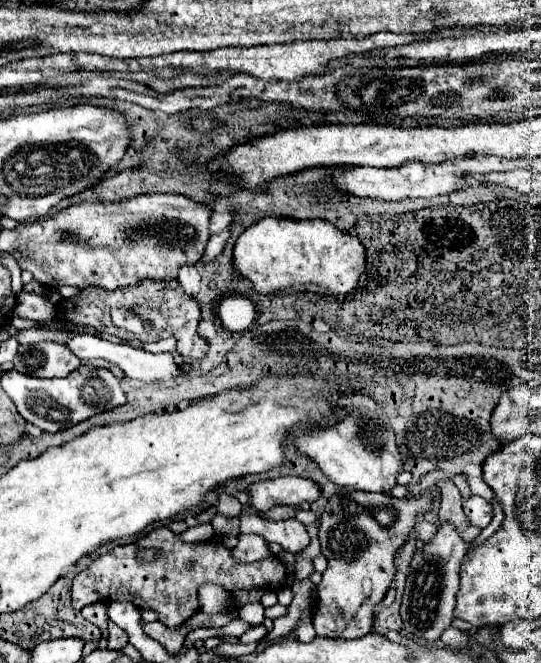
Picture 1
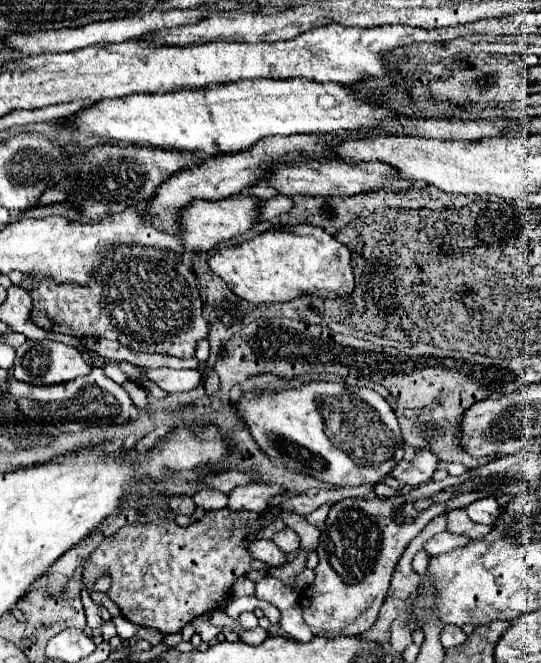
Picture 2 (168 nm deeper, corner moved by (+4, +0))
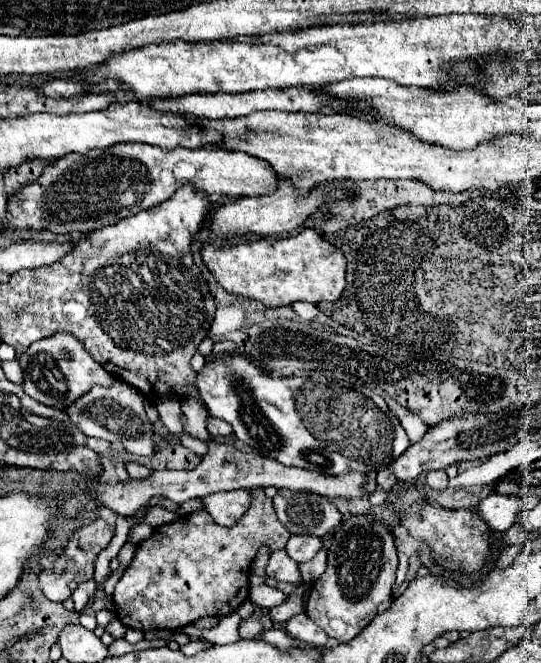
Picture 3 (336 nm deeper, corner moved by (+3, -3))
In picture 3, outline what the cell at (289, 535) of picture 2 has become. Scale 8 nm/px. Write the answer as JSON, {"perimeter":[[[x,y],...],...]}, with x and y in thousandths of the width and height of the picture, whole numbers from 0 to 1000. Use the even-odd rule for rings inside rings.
{"perimeter":[[[540,807],[529,822],[529,834],[547,846],[562,849],[573,846],[577,837],[595,825],[595,813],[588,810],[569,810],[569,807]]]}

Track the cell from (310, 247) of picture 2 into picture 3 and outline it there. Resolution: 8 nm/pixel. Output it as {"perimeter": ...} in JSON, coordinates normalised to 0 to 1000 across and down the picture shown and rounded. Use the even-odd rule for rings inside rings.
{"perimeter":[[[562,345],[547,357],[488,357],[418,376],[377,370],[373,391],[421,442],[473,451],[495,463],[540,460],[547,454],[625,454],[640,433],[636,382],[580,345]]]}

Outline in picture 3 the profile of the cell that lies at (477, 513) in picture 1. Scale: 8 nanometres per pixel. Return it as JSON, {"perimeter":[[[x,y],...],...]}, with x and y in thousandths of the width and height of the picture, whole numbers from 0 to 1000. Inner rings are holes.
{"perimeter":[[[902,747],[884,762],[884,780],[909,798],[909,801],[935,801],[965,774],[961,753],[939,750],[939,747]]]}

